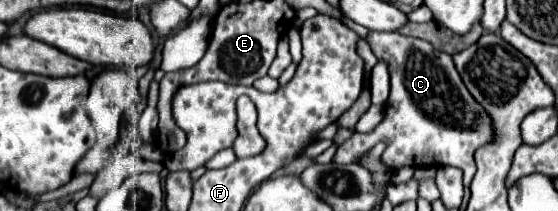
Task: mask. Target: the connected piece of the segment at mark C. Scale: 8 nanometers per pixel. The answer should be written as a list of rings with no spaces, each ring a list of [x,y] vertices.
[[[370,32],[366,36],[374,56],[390,68],[390,98],[384,120],[370,132],[354,132],[338,146],[334,162],[352,164],[358,154],[378,142],[386,142],[384,160],[392,170],[400,166],[456,166],[462,168],[463,184],[468,186],[476,173],[474,152],[492,138],[492,118],[468,92],[458,76],[452,56],[438,52],[430,42],[398,32]]]

